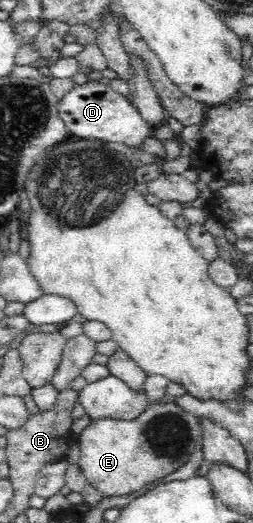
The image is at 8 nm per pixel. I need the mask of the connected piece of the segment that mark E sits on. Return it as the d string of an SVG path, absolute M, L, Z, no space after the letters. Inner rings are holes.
M152 401L151 405L140 416L132 421L122 418L94 418L78 435L75 441L79 445L79 469L85 475L88 483L95 487L103 497L122 497L146 487L148 483L158 483L166 475L180 469L196 453L194 441L200 439L201 423L199 418L191 413L186 413L174 402L160 403Z

